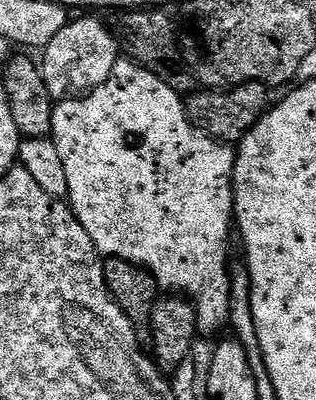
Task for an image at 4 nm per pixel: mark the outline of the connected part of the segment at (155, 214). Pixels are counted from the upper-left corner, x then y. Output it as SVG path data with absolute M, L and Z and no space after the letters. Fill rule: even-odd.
M129 58L119 59L118 65L112 70L112 74L108 78L108 82L104 82L104 86L100 86L96 90L87 92L85 96L77 100L59 100L52 108L52 139L56 150L60 150L60 158L64 162L64 171L68 178L68 203L73 208L76 218L80 222L80 226L84 226L84 230L88 230L88 238L92 238L95 249L103 257L113 258L115 260L127 260L133 264L137 264L139 268L145 268L150 272L158 282L159 289L169 290L174 294L185 294L192 301L196 314L198 315L198 327L203 333L214 332L217 328L226 328L230 319L230 269L231 265L226 264L226 259L230 256L230 232L232 236L232 225L234 224L234 157L236 155L233 147L227 146L217 140L213 140L206 133L201 132L198 127L192 123L186 116L186 105L183 97L179 93L174 92L164 82L160 82L160 78L156 78L156 74L152 74L148 70L144 70L139 64L134 63Z

